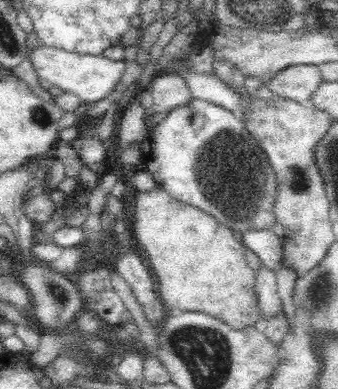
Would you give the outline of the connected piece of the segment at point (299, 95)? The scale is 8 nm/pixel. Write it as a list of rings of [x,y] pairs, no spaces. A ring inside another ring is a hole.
[[[293,65],[277,73],[266,85],[275,96],[309,104],[322,81],[318,66]]]

